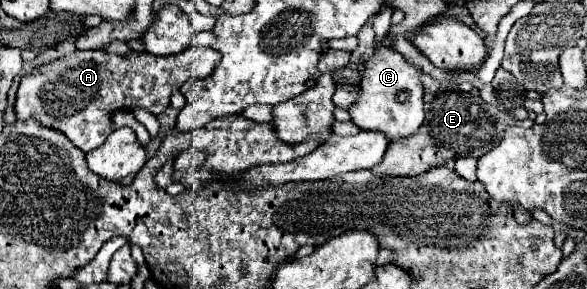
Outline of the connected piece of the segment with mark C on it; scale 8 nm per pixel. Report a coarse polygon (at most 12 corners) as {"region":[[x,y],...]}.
{"region":[[398,51],[364,65],[352,123],[390,141],[424,121],[422,71]]}

